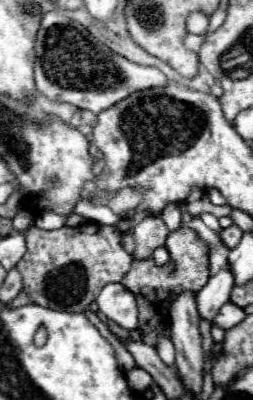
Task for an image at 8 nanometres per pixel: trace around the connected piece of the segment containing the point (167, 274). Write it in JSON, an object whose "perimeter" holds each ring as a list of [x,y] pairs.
{"perimeter":[[[178,228],[166,238],[164,248],[170,254],[170,260],[164,266],[156,266],[154,260],[138,260],[132,264],[130,272],[122,278],[122,286],[128,288],[138,304],[138,332],[142,342],[156,348],[160,336],[170,336],[168,324],[168,310],[170,302],[178,298],[178,292],[196,292],[208,282],[208,262],[206,262],[206,248],[202,242],[196,240],[190,228]]]}

